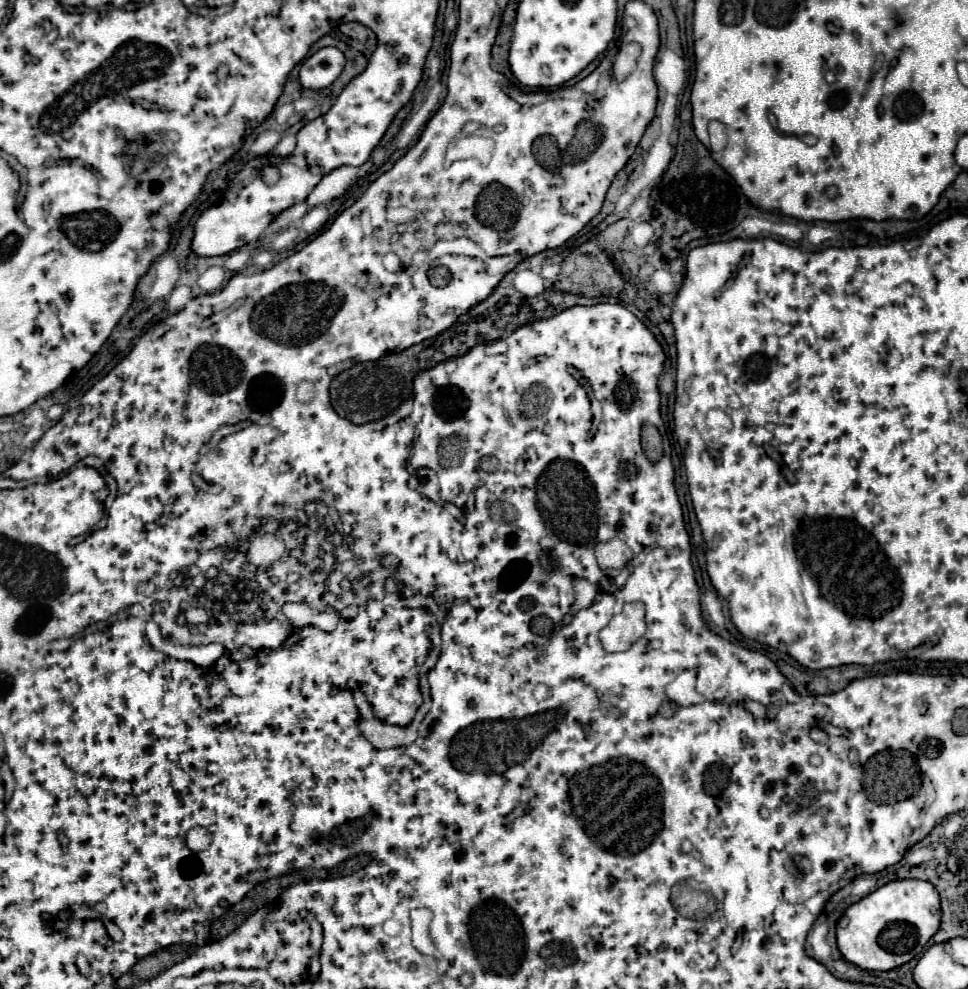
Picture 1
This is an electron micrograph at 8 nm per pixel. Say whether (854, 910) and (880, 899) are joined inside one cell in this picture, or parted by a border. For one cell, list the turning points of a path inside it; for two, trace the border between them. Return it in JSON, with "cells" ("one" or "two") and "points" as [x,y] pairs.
{"cells":"one","points":[[874,911]]}

